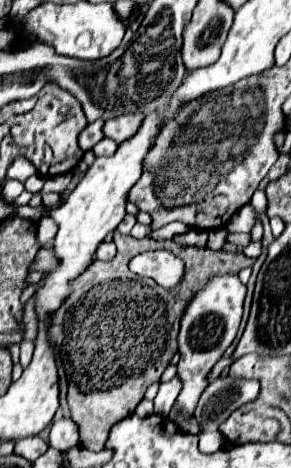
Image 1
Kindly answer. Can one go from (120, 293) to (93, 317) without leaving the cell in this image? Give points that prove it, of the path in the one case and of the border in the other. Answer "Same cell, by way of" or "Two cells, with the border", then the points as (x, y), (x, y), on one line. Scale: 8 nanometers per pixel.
Same cell, by way of (102, 299)

